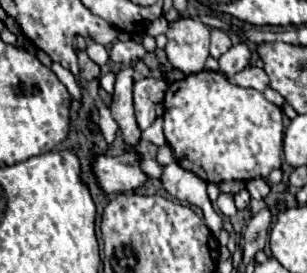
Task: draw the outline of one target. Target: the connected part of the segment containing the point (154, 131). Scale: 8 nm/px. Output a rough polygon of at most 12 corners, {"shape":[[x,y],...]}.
{"shape":[[162,118],[142,132],[142,138],[156,144],[166,144],[162,134]]}

